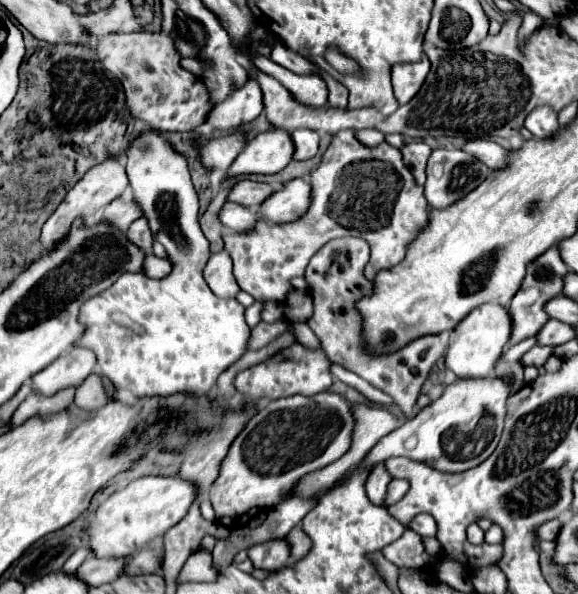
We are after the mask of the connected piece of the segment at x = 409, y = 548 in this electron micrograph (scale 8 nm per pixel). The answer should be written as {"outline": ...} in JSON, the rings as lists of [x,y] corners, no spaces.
{"outline":[[[406,530],[398,540],[388,544],[382,554],[394,562],[396,566],[408,566],[408,568],[422,568],[428,564],[430,556],[424,550],[422,538],[414,530]]]}

